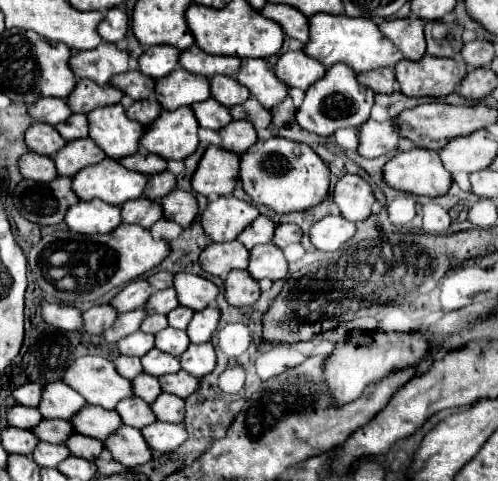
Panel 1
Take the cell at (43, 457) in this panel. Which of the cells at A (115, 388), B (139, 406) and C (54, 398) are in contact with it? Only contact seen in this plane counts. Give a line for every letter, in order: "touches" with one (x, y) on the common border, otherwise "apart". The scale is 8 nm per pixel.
A: apart
B: apart
C: apart

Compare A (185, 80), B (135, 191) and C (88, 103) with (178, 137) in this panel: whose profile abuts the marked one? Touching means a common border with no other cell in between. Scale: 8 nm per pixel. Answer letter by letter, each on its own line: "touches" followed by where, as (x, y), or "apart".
A: touches (177, 108)
B: apart
C: apart

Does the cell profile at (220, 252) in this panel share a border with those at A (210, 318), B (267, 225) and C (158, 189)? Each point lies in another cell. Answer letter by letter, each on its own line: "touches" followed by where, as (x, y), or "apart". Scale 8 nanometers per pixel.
A: apart
B: touches (242, 244)
C: apart

